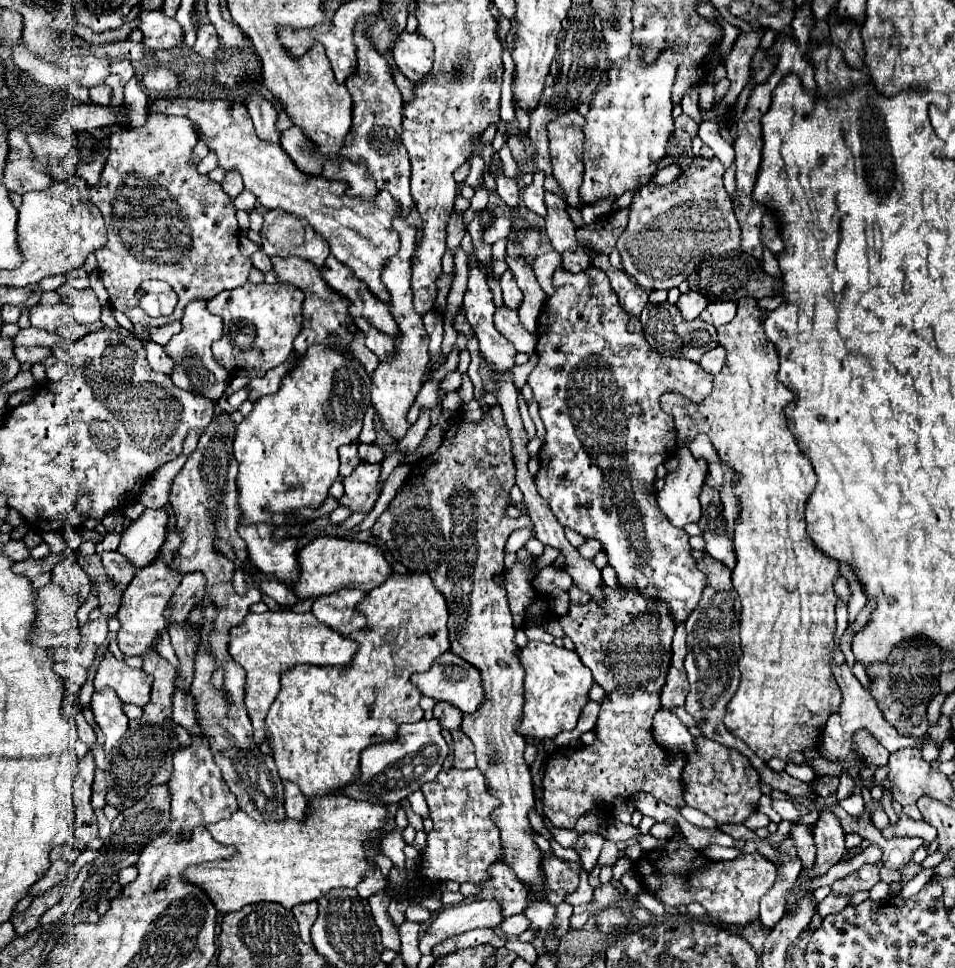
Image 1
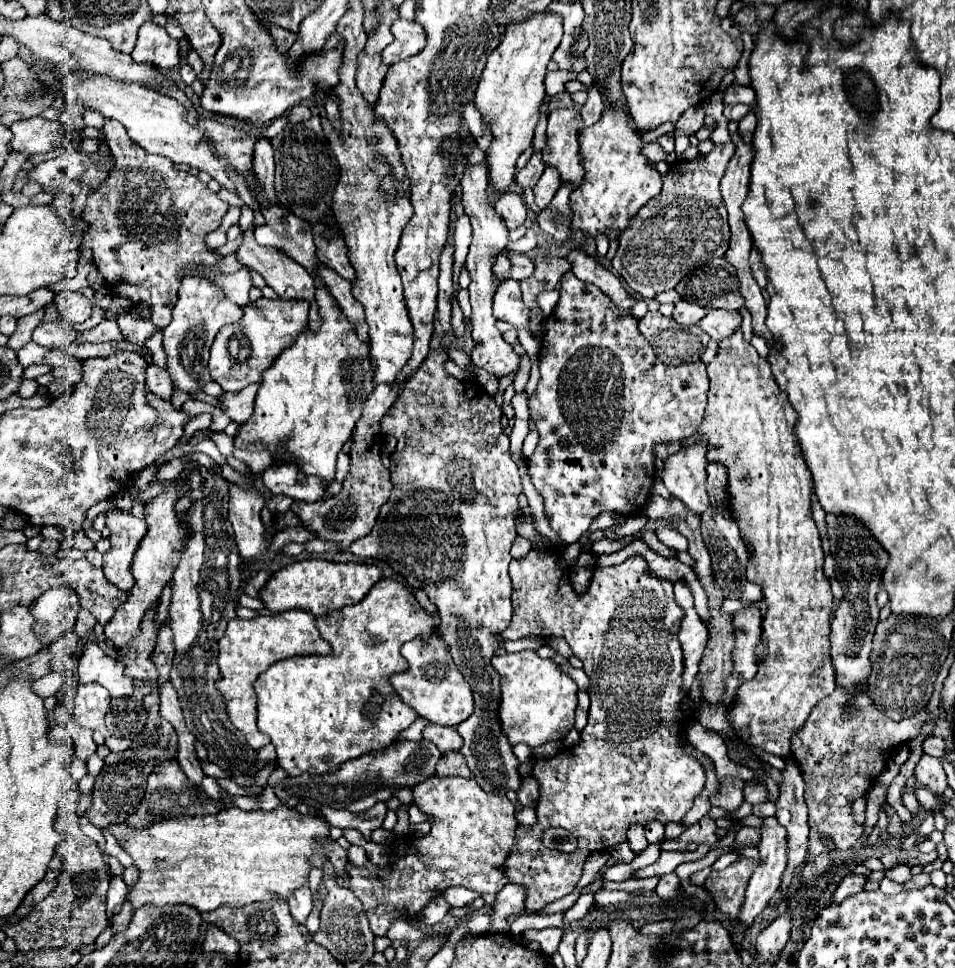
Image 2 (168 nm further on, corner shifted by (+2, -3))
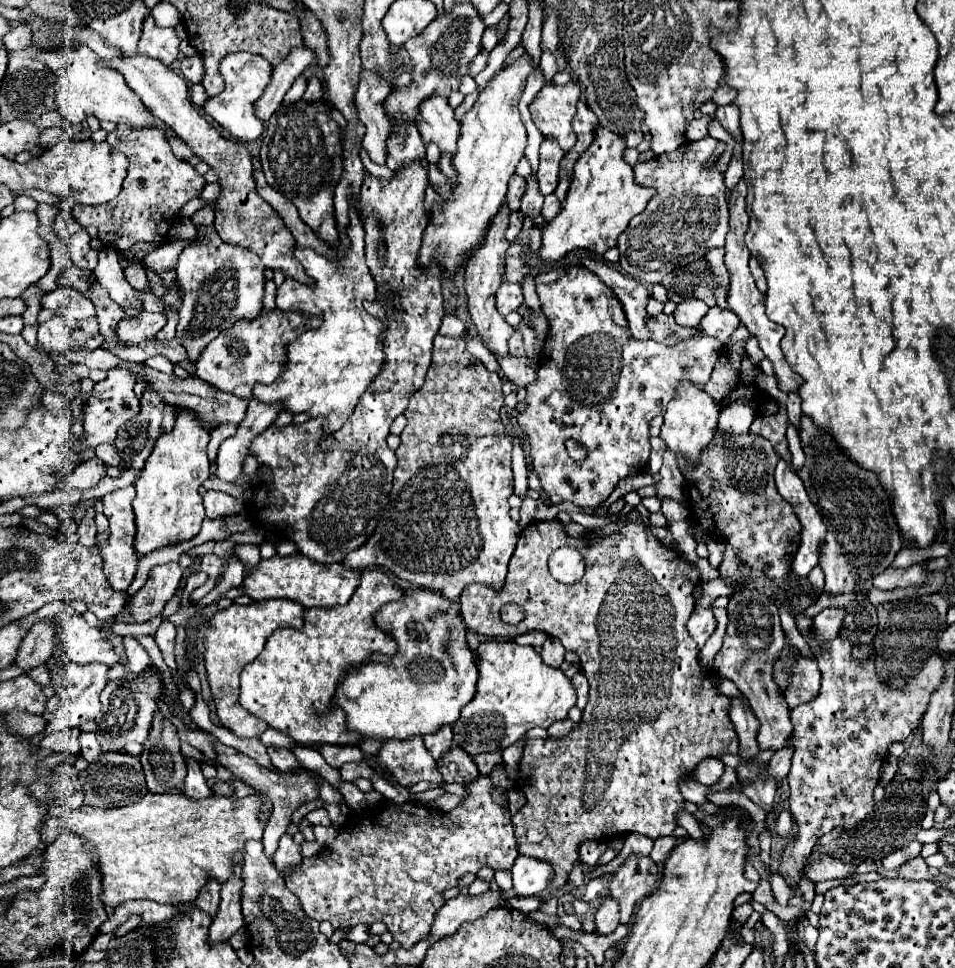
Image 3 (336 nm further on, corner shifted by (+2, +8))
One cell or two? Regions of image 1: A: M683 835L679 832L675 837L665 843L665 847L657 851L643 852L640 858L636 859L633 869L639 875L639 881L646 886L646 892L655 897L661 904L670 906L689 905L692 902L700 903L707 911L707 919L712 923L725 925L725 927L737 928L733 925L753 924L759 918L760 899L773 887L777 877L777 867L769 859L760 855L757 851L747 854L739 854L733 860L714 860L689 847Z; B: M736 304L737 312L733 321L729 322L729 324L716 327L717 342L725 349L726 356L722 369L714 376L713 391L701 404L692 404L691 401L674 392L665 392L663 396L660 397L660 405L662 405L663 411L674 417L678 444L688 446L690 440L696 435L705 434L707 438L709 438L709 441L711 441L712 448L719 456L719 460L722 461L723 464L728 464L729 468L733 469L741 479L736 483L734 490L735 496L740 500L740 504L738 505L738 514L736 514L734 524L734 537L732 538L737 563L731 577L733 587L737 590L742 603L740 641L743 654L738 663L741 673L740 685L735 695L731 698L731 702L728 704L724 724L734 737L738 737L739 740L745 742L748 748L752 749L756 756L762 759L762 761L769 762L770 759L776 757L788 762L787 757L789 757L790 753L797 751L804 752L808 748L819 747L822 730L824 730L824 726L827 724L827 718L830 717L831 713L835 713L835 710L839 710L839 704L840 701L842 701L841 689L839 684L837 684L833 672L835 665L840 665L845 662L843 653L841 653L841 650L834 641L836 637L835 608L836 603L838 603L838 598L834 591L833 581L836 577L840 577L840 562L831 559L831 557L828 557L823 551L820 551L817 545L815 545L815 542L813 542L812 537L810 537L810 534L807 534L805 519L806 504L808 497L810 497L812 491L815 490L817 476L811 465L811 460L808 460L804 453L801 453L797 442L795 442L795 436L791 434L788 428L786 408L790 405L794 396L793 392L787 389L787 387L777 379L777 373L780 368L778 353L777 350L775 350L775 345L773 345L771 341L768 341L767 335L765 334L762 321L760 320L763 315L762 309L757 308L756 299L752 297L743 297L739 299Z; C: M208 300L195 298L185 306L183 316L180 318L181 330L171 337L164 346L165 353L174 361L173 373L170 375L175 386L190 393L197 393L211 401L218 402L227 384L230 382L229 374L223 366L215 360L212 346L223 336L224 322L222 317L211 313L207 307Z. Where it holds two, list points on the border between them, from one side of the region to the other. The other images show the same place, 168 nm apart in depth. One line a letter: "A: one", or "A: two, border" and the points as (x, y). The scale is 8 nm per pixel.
A: one
B: one
C: one

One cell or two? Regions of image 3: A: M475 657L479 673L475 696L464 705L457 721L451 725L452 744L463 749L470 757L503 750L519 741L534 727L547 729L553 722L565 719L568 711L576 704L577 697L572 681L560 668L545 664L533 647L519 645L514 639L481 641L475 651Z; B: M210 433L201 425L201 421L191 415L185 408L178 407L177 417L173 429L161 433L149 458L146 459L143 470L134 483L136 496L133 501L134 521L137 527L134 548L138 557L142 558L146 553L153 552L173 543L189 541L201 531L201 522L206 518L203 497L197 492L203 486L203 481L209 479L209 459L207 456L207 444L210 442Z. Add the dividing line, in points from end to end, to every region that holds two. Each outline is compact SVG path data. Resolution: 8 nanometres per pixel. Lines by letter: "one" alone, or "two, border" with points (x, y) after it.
A: one
B: one

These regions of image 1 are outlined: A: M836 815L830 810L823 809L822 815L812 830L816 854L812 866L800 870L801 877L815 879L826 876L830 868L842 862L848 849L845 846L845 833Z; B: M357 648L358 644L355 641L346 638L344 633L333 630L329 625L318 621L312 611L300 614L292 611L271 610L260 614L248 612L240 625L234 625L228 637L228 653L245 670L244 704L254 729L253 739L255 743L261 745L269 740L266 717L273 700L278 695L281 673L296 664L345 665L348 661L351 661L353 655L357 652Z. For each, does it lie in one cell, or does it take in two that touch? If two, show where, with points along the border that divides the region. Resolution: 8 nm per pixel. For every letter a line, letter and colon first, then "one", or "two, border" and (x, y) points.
A: one
B: one

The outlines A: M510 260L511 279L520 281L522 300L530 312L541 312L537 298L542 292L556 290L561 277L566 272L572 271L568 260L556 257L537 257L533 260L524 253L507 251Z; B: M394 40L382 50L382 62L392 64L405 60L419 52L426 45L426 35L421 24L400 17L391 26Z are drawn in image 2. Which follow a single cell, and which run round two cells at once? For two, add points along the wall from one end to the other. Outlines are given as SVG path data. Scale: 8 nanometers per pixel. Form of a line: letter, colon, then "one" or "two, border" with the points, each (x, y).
A: two, border (533, 260), (534, 270), (532, 274), (520, 281)
B: one

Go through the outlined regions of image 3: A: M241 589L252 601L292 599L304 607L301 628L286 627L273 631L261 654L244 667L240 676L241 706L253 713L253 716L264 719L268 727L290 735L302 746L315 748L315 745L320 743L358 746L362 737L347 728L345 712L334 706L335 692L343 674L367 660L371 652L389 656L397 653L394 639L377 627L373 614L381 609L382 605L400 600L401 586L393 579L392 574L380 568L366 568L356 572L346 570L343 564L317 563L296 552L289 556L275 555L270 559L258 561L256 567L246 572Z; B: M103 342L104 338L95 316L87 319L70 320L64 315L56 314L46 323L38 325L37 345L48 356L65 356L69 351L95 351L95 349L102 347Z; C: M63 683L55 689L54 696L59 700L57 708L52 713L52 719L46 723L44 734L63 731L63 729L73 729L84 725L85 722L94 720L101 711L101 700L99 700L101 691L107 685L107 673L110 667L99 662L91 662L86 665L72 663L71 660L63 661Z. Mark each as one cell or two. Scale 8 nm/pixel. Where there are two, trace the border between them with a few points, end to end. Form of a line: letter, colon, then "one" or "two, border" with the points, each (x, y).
A: two, border (360, 572), (358, 584), (346, 602), (328, 607), (313, 606), (304, 608)
B: one
C: one

